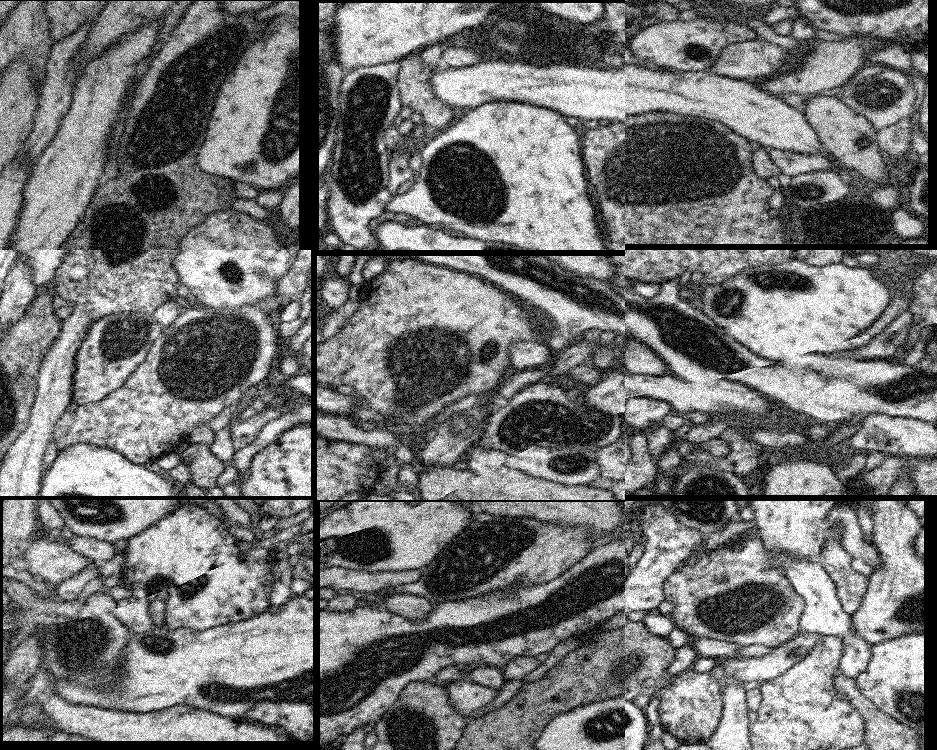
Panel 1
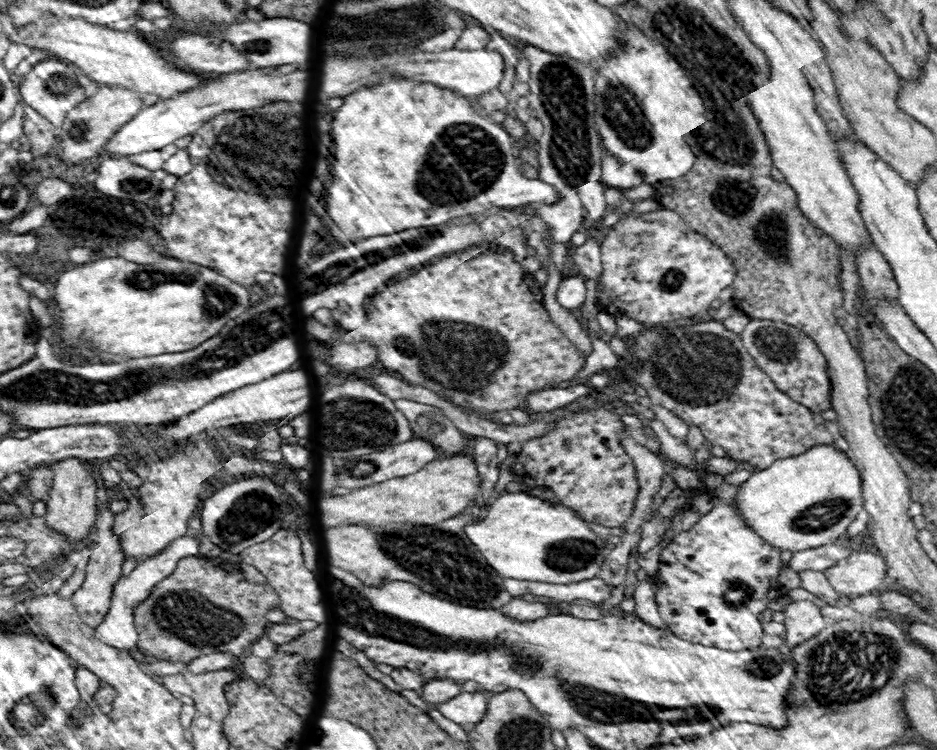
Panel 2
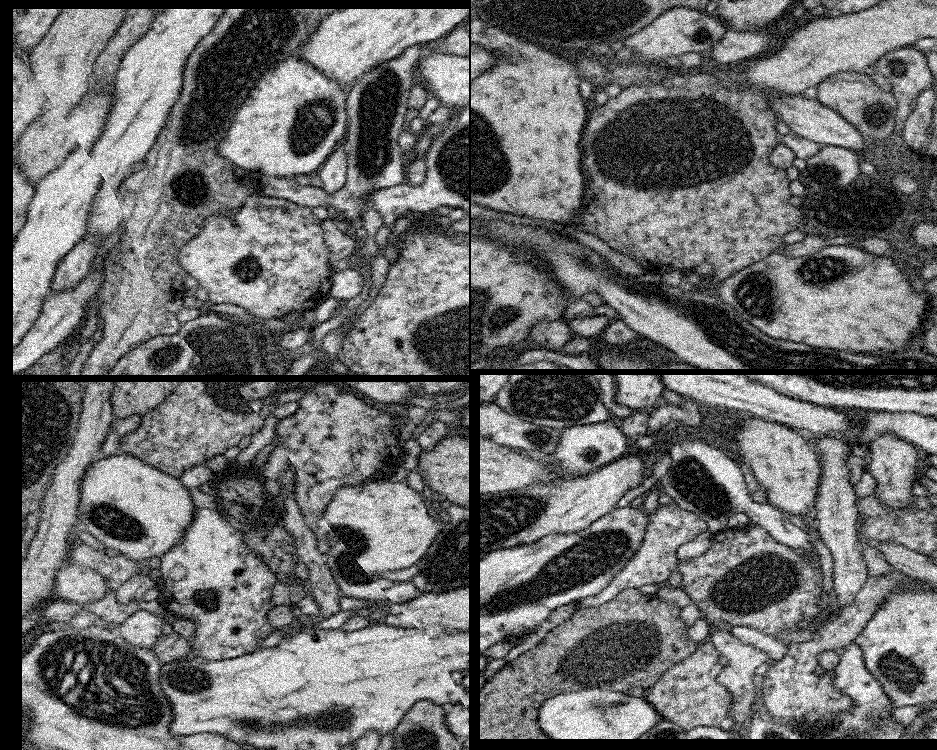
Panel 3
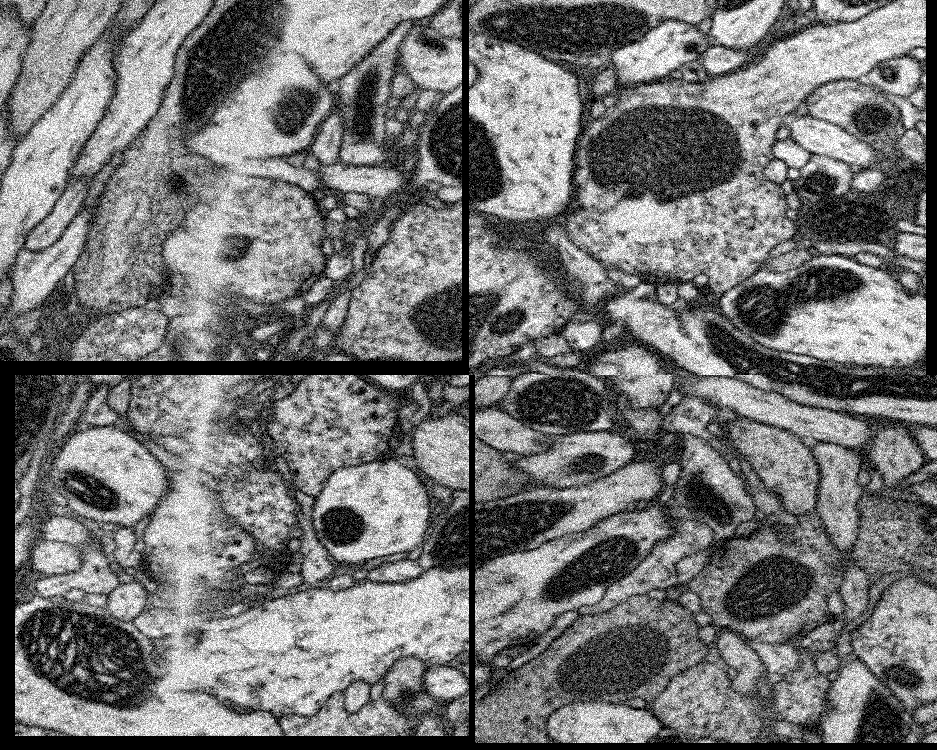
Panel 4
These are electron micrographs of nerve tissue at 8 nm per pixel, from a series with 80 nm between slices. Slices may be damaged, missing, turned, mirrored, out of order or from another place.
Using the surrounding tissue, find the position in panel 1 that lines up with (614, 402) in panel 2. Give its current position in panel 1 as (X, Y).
(277, 395)

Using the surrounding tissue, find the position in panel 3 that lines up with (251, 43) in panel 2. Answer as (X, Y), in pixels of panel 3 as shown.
(715, 32)

